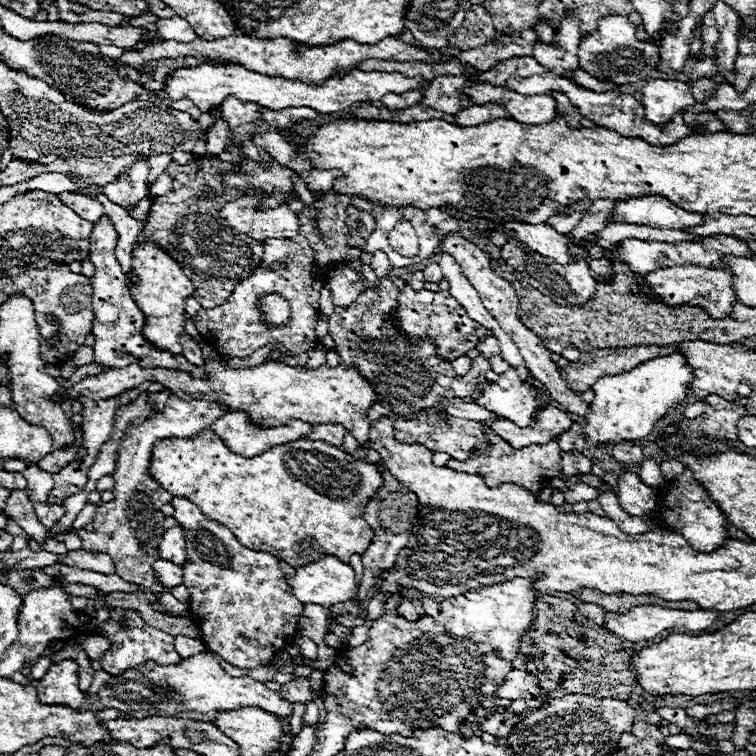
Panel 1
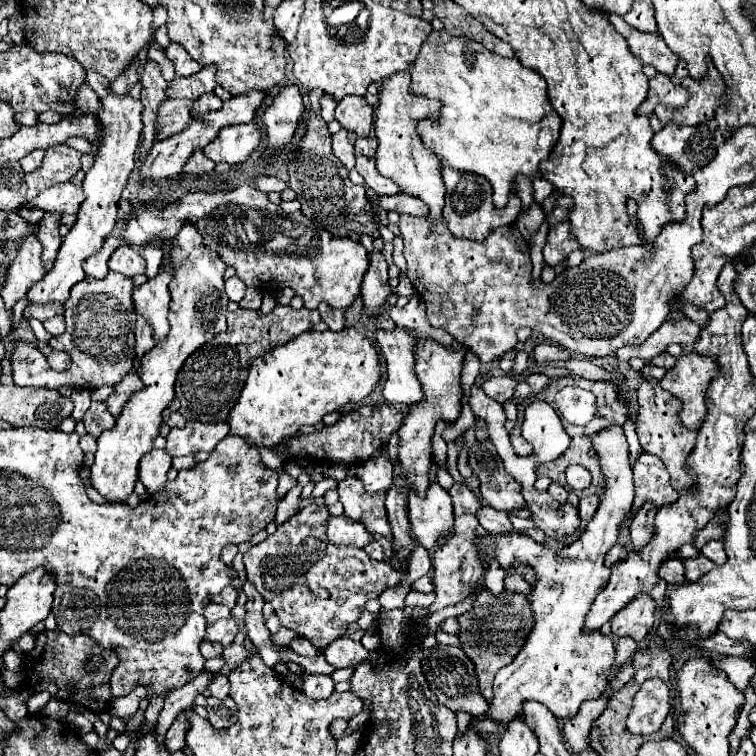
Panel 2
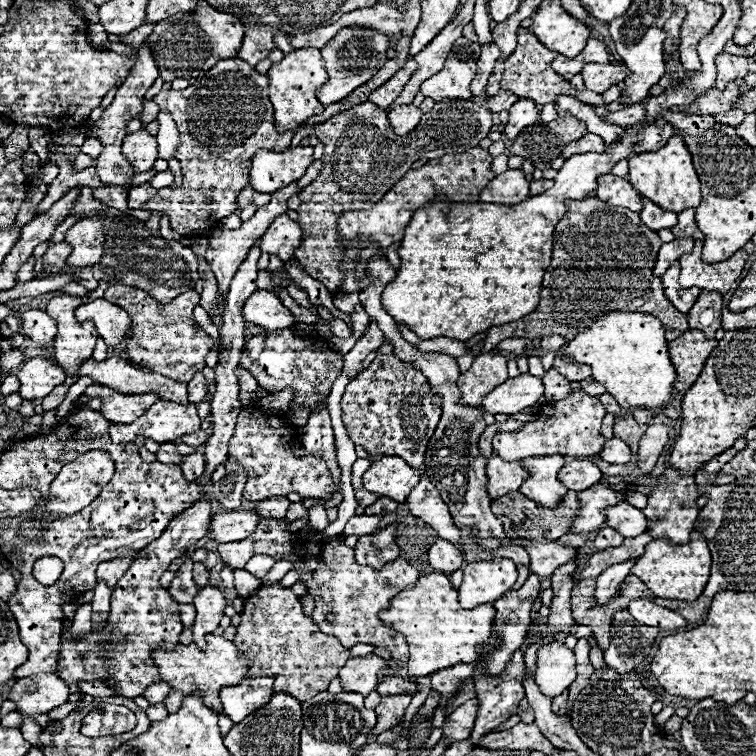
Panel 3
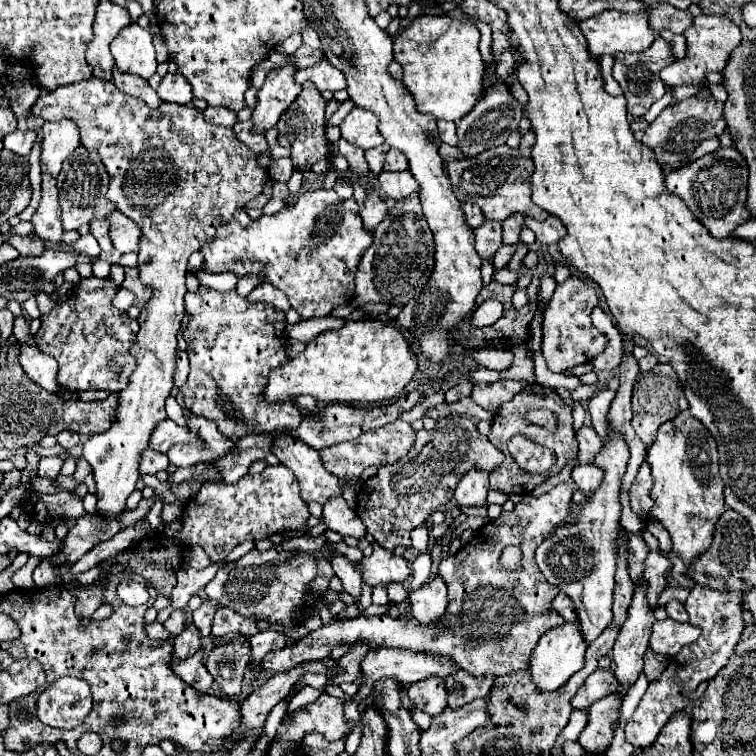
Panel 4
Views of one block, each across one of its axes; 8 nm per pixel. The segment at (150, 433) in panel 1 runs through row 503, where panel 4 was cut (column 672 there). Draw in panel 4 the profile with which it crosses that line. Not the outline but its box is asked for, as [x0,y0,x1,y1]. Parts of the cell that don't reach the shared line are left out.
[642,98,726,170]

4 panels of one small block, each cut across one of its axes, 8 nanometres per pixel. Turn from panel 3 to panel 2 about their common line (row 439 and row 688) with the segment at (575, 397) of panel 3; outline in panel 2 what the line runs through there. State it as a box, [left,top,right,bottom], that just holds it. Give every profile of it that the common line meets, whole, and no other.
[486,426,634,722]

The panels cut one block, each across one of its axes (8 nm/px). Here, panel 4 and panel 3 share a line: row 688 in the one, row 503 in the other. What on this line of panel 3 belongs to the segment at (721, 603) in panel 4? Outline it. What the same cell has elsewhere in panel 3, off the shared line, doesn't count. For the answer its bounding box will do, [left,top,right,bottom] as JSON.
[642,470,700,544]

